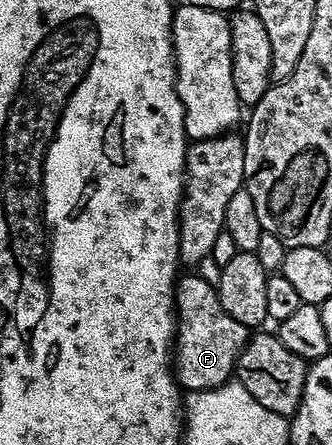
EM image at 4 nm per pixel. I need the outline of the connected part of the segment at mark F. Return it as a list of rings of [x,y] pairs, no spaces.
[[[196,275],[178,276],[175,282],[175,340],[171,364],[182,390],[198,393],[226,385],[234,376],[237,360],[251,336],[250,326],[231,319],[219,303],[217,286]]]

